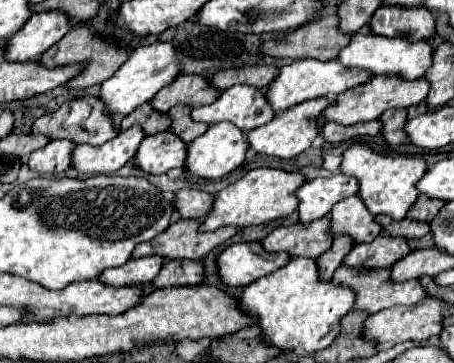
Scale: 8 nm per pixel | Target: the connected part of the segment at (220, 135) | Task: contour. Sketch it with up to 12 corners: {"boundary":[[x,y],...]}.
{"boundary":[[212,124],[188,146],[192,176],[222,178],[244,162],[248,140]]}

